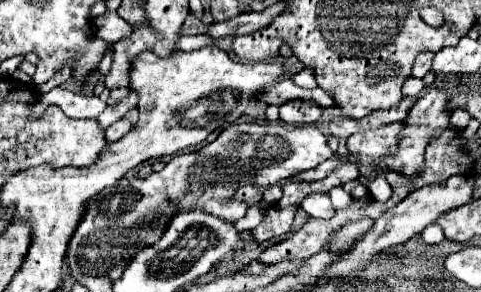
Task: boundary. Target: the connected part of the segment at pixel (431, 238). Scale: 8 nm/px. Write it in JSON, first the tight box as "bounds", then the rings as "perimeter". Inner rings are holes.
{"bounds":[421,222,445,245],"perimeter":[[[431,222],[423,232],[421,232],[421,238],[427,245],[438,245],[439,242],[445,240],[445,234],[441,230],[441,226],[437,222]]]}

